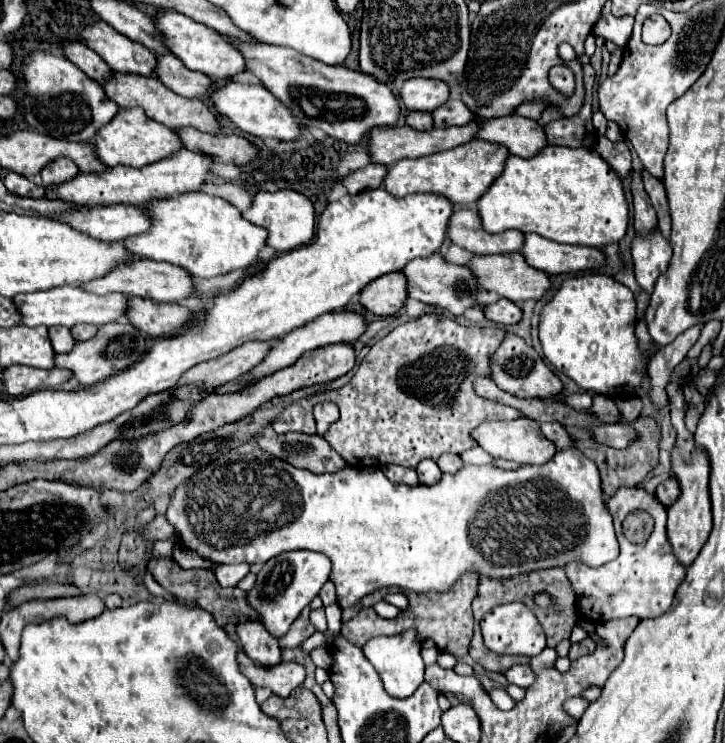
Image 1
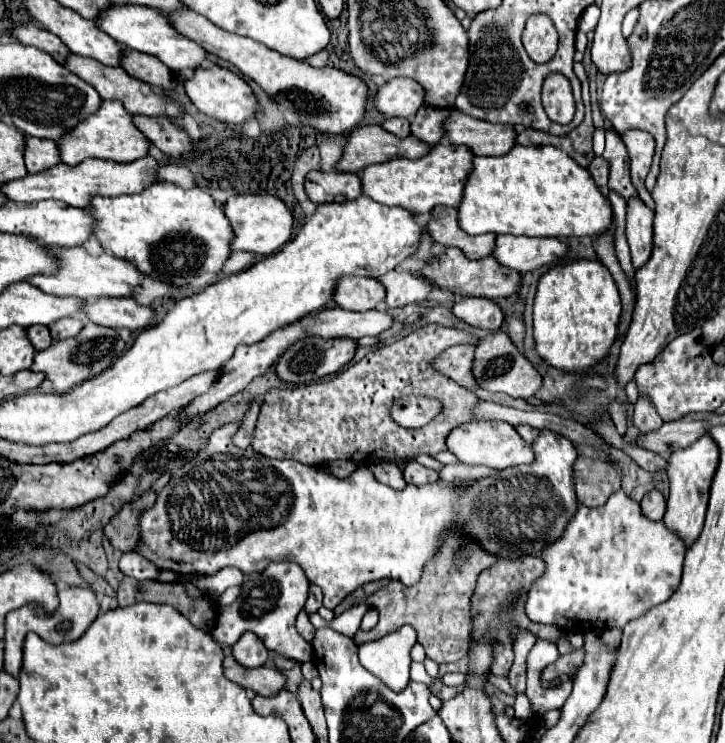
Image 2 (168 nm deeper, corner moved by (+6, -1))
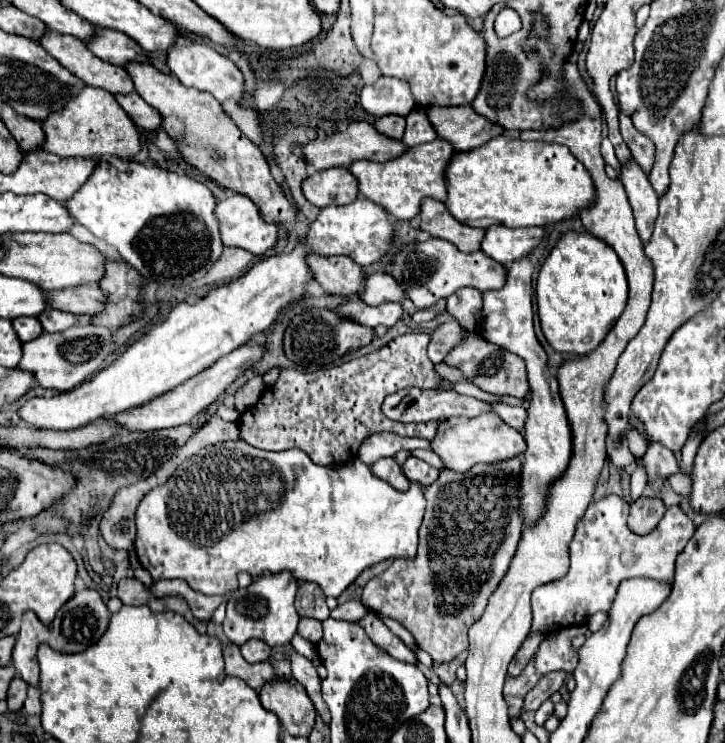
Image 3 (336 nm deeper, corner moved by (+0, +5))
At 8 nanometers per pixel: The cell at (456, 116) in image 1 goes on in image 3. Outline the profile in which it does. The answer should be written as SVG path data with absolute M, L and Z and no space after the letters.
M415 109L407 115L407 129L403 135L403 143L407 147L431 143L437 139L437 133L431 127L431 121L427 119L427 113L423 109Z

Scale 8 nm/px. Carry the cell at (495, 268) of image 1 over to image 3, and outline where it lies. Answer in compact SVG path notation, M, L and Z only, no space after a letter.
M443 239L417 241L413 245L403 245L401 251L393 257L393 277L403 285L407 297L417 307L431 307L441 297L449 297L463 287L475 287L479 291L499 289L507 283L507 267L495 263L483 251L461 253L453 243Z

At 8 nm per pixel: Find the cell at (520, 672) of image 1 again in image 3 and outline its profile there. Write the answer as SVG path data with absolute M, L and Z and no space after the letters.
M587 625L567 627L557 633L557 639L543 639L541 647L537 649L533 657L535 669L541 675L551 673L551 671L573 673L577 665L577 649L571 647L571 639L577 635L583 635L585 631L587 631Z

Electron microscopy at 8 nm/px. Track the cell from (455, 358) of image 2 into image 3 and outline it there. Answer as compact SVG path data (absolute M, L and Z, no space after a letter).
M449 321L439 325L433 335L431 335L431 343L429 343L429 359L433 363L443 363L445 357L449 355L449 351L453 351L453 347L463 341L465 329L459 327L457 321Z

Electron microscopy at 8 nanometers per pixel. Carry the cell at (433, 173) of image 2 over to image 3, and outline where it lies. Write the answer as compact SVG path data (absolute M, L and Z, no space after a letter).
M435 139L433 143L411 147L405 155L375 163L375 161L355 161L349 171L359 181L359 193L373 203L385 207L395 219L409 221L419 213L421 201L425 197L433 197L437 201L447 199L447 183L445 183L445 171L455 155L455 149L445 139Z

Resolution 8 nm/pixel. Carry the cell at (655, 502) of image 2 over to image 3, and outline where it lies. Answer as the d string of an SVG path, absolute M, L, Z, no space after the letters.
M639 497L635 503L631 503L631 515L629 515L629 527L637 535L647 535L651 529L657 527L661 517L665 515L667 507L663 499L659 497Z

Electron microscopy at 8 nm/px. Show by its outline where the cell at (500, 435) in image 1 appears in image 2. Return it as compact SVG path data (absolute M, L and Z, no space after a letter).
M467 421L455 427L447 437L447 449L457 457L463 465L485 465L491 469L507 469L523 463L533 461L531 445L525 443L521 437L517 437L517 431L513 425L505 421Z

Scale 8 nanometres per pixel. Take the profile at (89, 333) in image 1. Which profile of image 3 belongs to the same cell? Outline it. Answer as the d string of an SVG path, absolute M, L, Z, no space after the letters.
M47 307L37 319L41 321L41 325L47 333L59 333L59 331L65 331L79 323L77 315L71 315L67 311L59 311L59 309L51 309L51 307Z

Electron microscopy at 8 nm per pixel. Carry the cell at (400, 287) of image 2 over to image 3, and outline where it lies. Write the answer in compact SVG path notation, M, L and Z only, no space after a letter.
M371 273L367 277L365 291L359 295L367 305L381 305L387 301L401 303L403 297L403 287L399 287L399 281L395 281L391 273Z

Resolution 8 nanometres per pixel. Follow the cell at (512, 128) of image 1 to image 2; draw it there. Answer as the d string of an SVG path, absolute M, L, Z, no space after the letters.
M457 109L449 113L443 129L449 143L465 145L475 155L505 155L515 145L515 129L511 125L477 121Z

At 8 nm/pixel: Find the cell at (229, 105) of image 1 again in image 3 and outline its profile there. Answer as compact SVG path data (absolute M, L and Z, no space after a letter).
M201 43L177 45L167 53L167 65L185 87L195 87L199 91L207 91L219 103L225 103L227 99L235 99L237 103L241 103L241 99L245 95L245 79L243 79L243 73L239 71L239 67L231 59L219 55L215 49L211 49L207 45L201 45Z

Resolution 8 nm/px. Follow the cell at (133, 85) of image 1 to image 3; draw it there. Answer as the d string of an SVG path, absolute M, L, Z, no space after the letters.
M47 31L43 35L43 39L39 39L39 45L43 45L49 55L53 55L63 67L67 67L73 75L77 75L79 79L83 79L91 87L105 89L105 91L109 91L113 95L117 95L117 93L133 93L135 91L135 85L131 81L131 75L123 67L117 67L117 65L111 65L111 63L99 59L97 55L93 55L87 49L87 45L83 41L75 39L73 35L59 35L55 31Z

